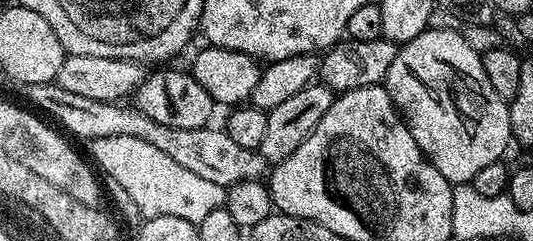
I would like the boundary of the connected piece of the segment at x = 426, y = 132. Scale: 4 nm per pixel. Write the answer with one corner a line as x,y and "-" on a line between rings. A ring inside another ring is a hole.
429,27
417,34
417,38
396,51
385,87
399,115
407,123
409,134
413,134
413,142
417,142
428,162
453,186
469,184
480,170
485,170
485,166
504,159
503,151
512,143
508,101
502,100
497,90
493,90
485,74
480,49
469,46
462,32

